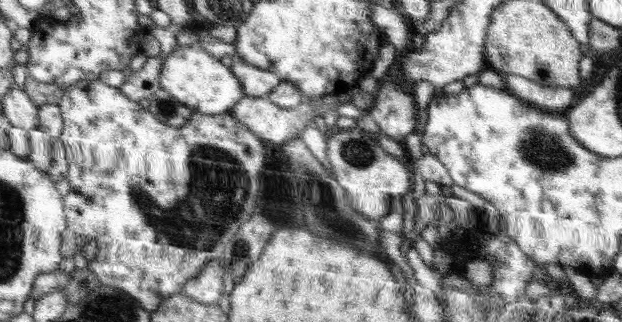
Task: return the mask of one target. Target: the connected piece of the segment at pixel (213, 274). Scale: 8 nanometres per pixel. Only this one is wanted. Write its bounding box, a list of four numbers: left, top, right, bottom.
[183,260,223,304]

